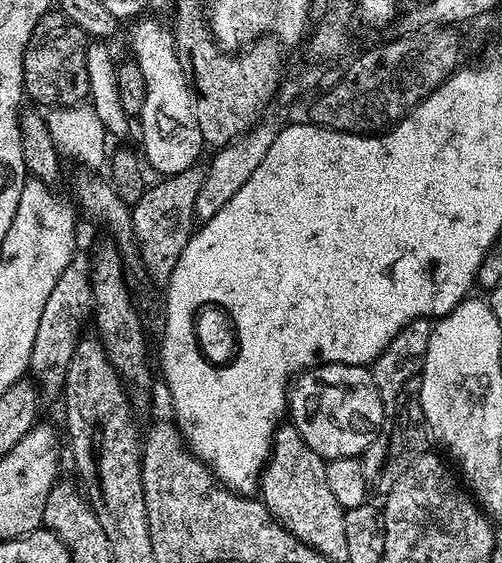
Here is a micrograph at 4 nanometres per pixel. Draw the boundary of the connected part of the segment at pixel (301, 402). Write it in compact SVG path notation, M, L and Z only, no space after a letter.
M321 364L318 368L308 368L299 373L289 385L287 412L290 423L305 438L318 456L324 461L340 460L343 456L362 457L362 452L375 440L379 427L383 424L385 405L377 394L377 386L371 377L370 367L361 364Z

